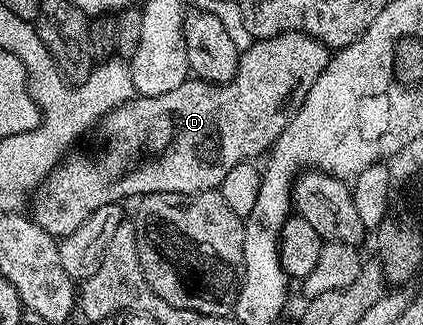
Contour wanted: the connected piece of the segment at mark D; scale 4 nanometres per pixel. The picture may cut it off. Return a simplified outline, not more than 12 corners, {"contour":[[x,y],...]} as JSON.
{"contour":[[254,40],[97,123],[33,191],[61,240],[96,208],[218,190],[269,151],[331,57]]}

